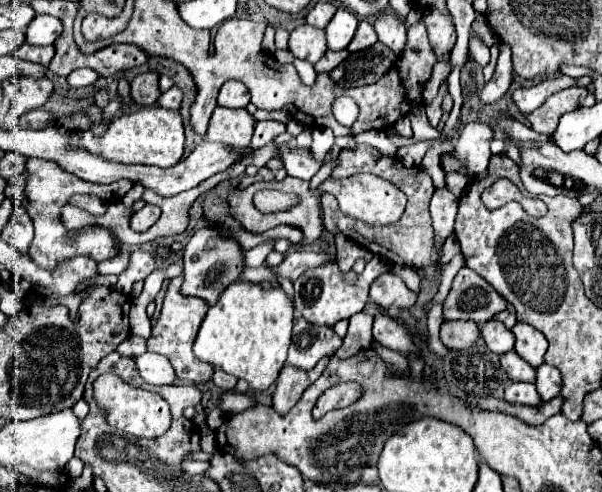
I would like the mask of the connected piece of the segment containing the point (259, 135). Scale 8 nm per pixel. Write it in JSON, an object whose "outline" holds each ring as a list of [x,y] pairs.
{"outline":[[[259,121],[255,125],[255,133],[253,133],[253,141],[251,145],[253,147],[265,147],[267,143],[271,143],[277,135],[285,133],[285,125],[279,123],[279,121]]]}

